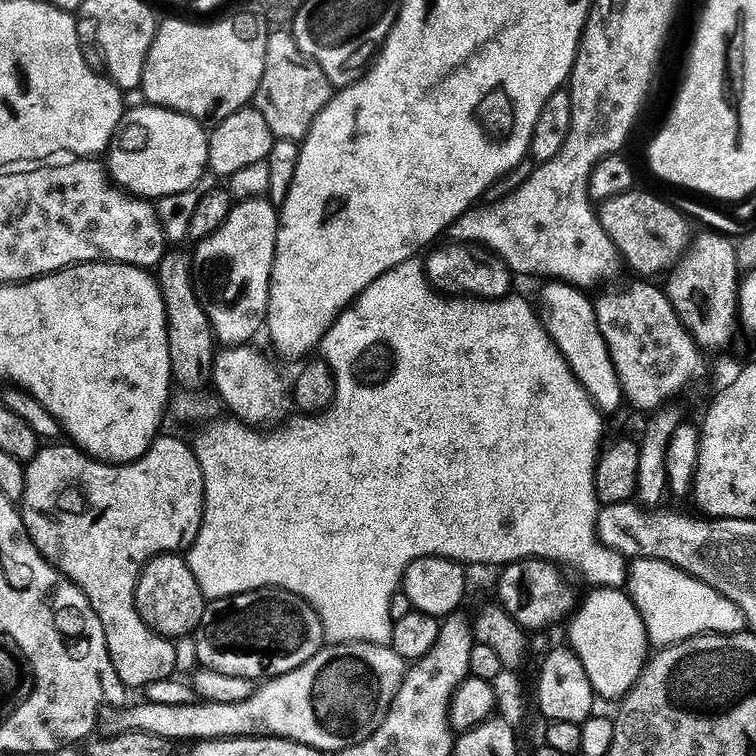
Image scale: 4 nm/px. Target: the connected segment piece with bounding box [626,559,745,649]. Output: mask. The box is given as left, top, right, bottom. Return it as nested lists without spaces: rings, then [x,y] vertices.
[[[633,559],[626,591],[644,619],[649,645],[657,649],[681,644],[694,636],[733,636],[735,632],[745,631],[729,602],[720,600],[720,597],[713,595],[708,588],[700,587],[700,583],[690,573],[666,561]]]

